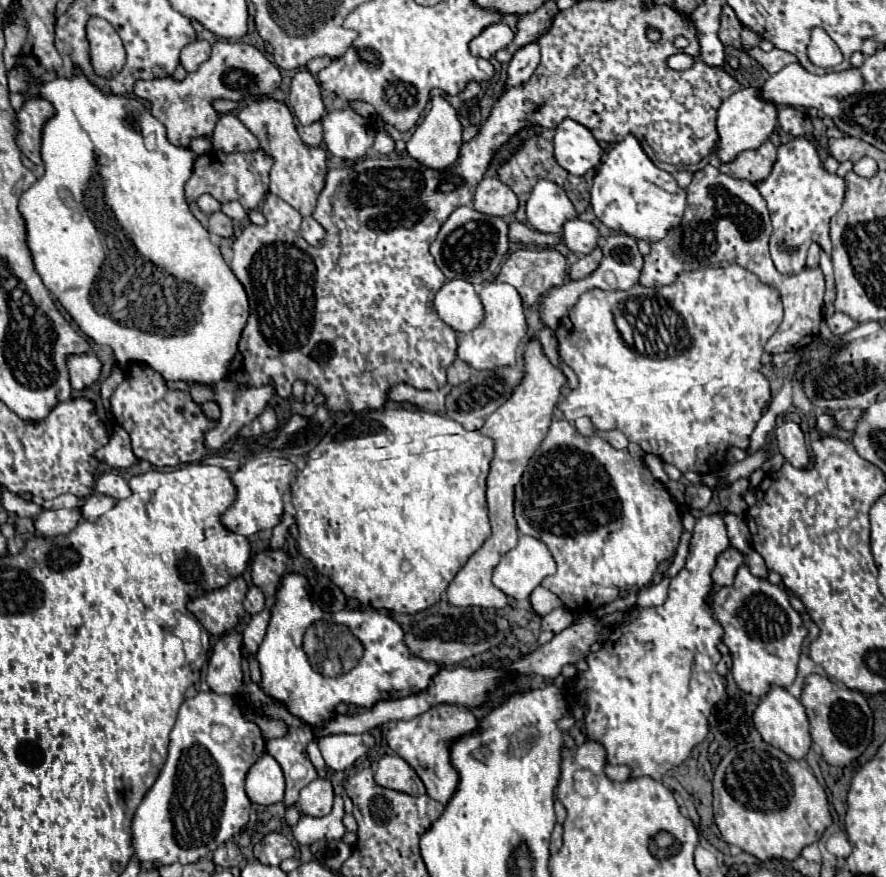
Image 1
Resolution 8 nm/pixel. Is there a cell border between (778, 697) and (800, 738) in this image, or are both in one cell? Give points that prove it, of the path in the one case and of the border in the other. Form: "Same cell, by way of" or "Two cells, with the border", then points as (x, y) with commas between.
Same cell, by way of (783, 713)

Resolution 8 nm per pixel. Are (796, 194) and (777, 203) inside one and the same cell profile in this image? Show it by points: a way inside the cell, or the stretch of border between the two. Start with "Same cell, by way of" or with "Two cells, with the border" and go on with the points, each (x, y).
Same cell, by way of (790, 205)

